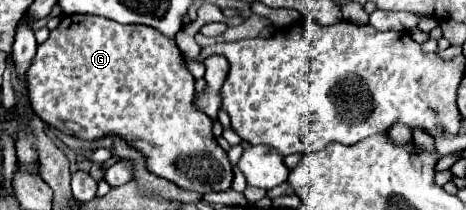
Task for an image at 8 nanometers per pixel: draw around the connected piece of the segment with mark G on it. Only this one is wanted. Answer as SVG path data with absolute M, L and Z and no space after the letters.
M63 16L61 24L51 30L49 40L37 46L35 62L27 71L27 83L31 108L41 122L81 140L119 136L145 156L151 174L179 188L207 194L231 186L233 170L225 150L213 136L213 120L195 106L195 78L187 70L175 40L159 34L159 30L139 24L123 26L99 16Z

